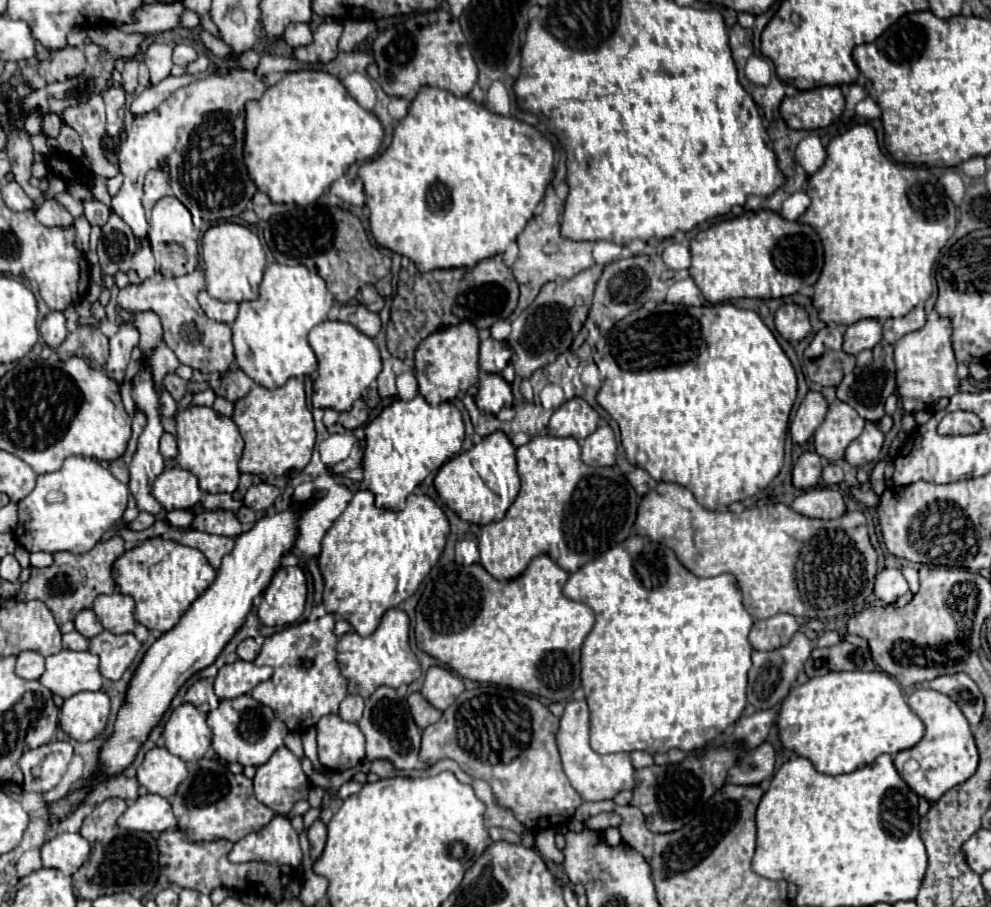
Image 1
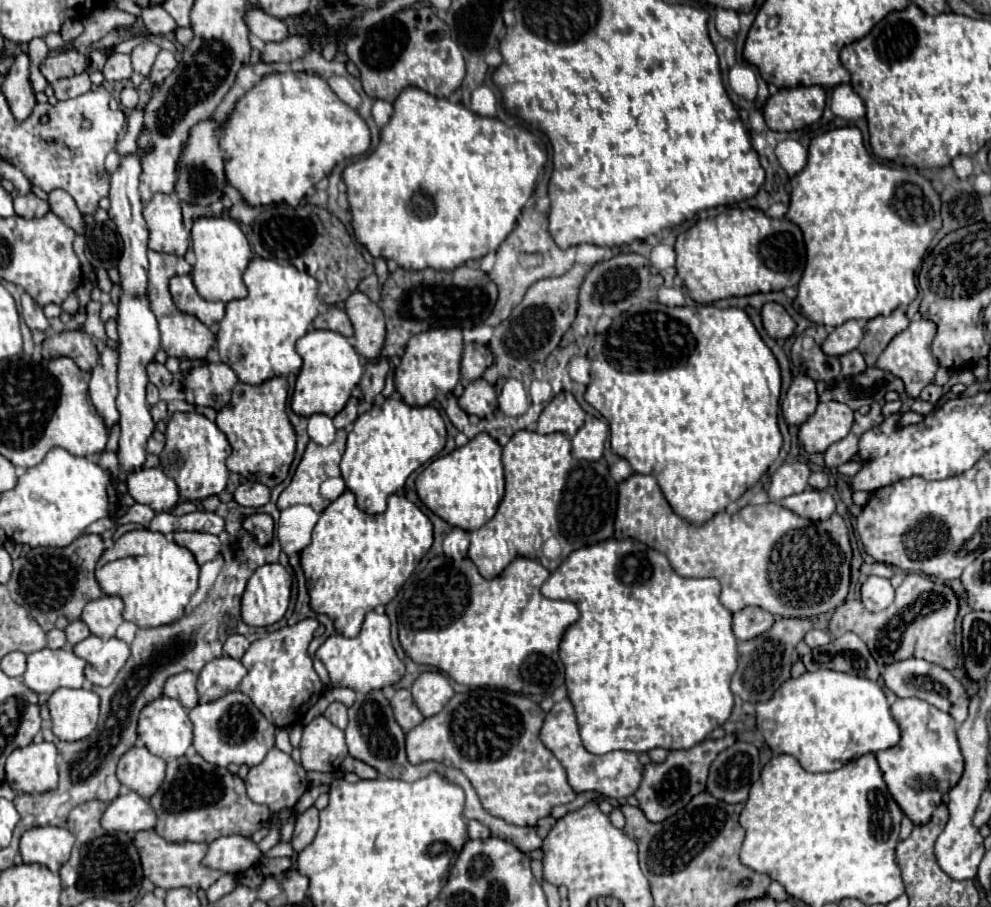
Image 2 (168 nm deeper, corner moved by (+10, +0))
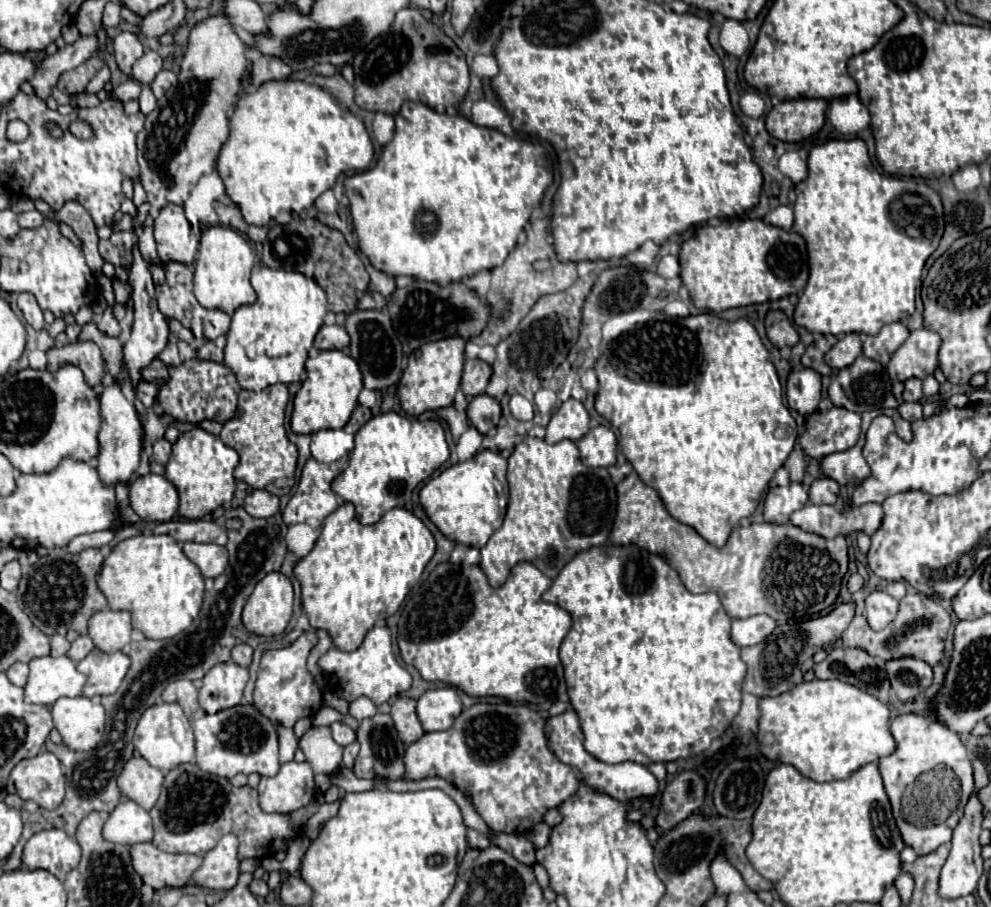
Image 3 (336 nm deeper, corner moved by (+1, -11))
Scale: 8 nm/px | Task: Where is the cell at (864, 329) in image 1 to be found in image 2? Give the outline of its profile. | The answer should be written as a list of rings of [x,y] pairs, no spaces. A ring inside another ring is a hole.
[[[846,321],[844,325],[836,327],[836,329],[828,335],[828,339],[824,341],[822,349],[824,349],[824,353],[828,353],[828,355],[840,357],[840,355],[844,355],[844,353],[854,351],[854,349],[860,345],[862,337],[864,337],[864,329],[860,327],[860,323],[858,323],[858,321]]]

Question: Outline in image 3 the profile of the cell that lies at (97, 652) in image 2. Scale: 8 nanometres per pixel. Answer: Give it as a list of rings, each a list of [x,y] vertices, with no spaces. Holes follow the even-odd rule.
[[[101,650],[89,652],[79,664],[77,670],[87,676],[87,684],[83,688],[83,696],[105,696],[117,692],[125,672],[129,670],[129,656],[123,652],[105,654]]]

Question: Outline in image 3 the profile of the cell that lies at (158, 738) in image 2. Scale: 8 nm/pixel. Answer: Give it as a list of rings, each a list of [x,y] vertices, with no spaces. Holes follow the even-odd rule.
[[[153,704],[147,708],[135,728],[133,734],[133,744],[135,750],[155,768],[169,772],[169,768],[175,768],[177,764],[193,762],[193,752],[195,752],[195,738],[191,730],[191,720],[185,716],[183,708],[179,704]]]

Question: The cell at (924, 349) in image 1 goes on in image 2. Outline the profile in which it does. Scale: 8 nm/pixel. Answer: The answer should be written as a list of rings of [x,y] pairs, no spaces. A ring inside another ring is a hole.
[[[928,319],[910,321],[908,329],[898,333],[878,357],[876,365],[884,371],[894,373],[898,379],[902,379],[904,387],[906,387],[906,395],[912,397],[912,399],[916,399],[926,385],[934,383],[934,377],[936,377],[936,371],[938,371],[938,361],[936,361],[936,357],[932,355],[932,349],[930,349],[934,335],[936,335],[936,323],[932,323]]]

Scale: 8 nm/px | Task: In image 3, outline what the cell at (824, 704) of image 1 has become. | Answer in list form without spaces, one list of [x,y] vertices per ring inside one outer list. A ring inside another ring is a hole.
[[[811,680],[801,682],[789,692],[783,692],[775,698],[759,698],[759,750],[765,758],[791,764],[795,766],[803,776],[817,780],[817,782],[829,782],[829,780],[843,780],[849,778],[857,768],[877,762],[883,756],[889,756],[895,752],[895,740],[889,732],[889,708],[877,700],[875,696],[869,696],[867,692],[861,692],[859,688],[845,684],[841,680]]]

